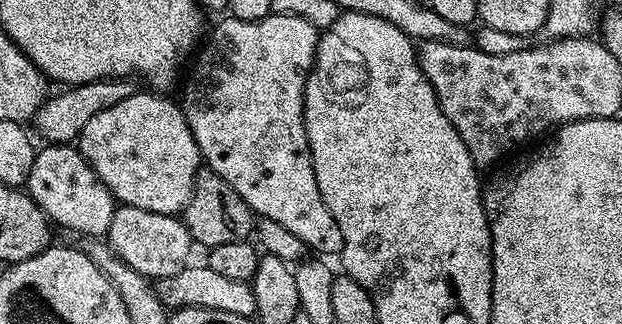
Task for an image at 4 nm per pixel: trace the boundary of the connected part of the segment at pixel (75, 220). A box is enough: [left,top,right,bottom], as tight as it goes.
[26,144,118,238]

